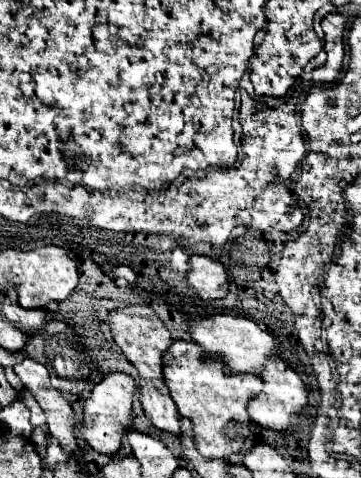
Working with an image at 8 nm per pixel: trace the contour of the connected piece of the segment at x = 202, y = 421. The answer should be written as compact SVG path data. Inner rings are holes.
M175 341L165 353L163 375L171 391L179 413L193 423L193 437L203 457L217 459L243 451L243 445L251 439L251 447L257 443L257 427L247 415L247 405L263 391L263 381L257 375L231 375L225 371L221 359L203 357L203 351L193 341Z

